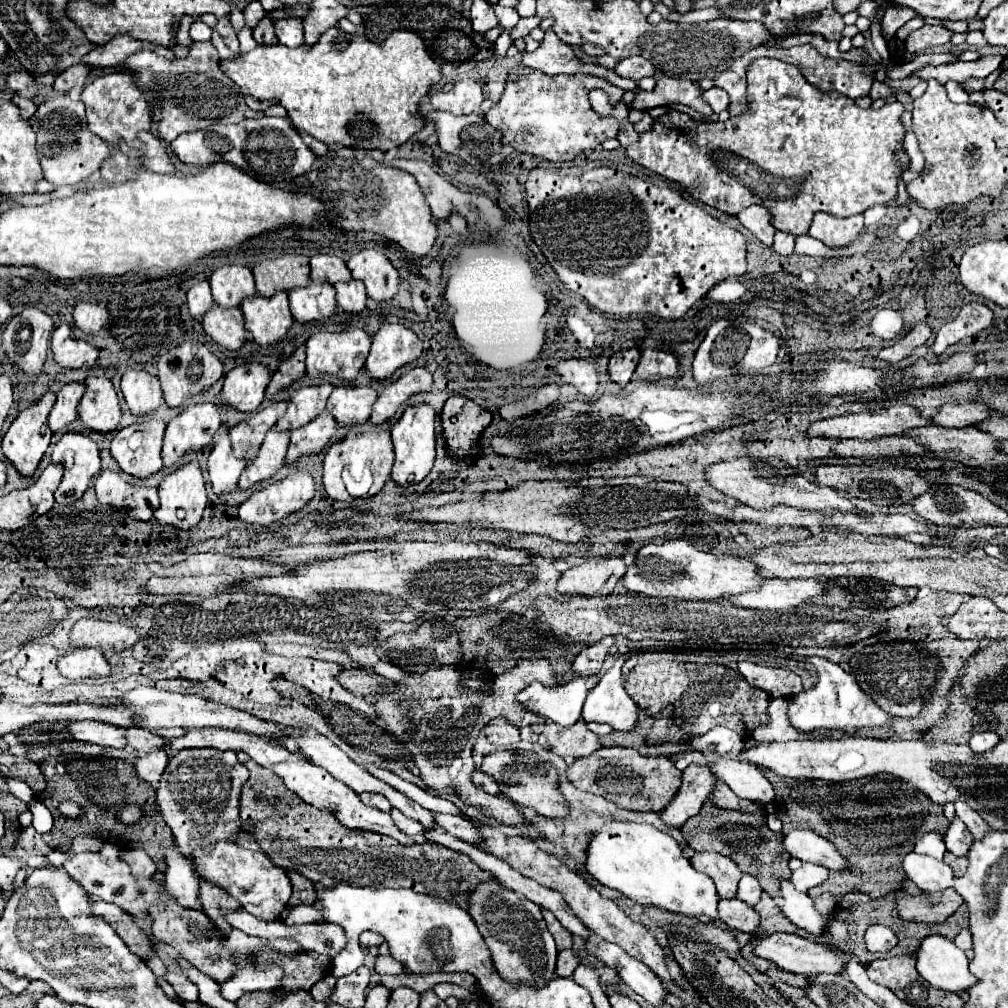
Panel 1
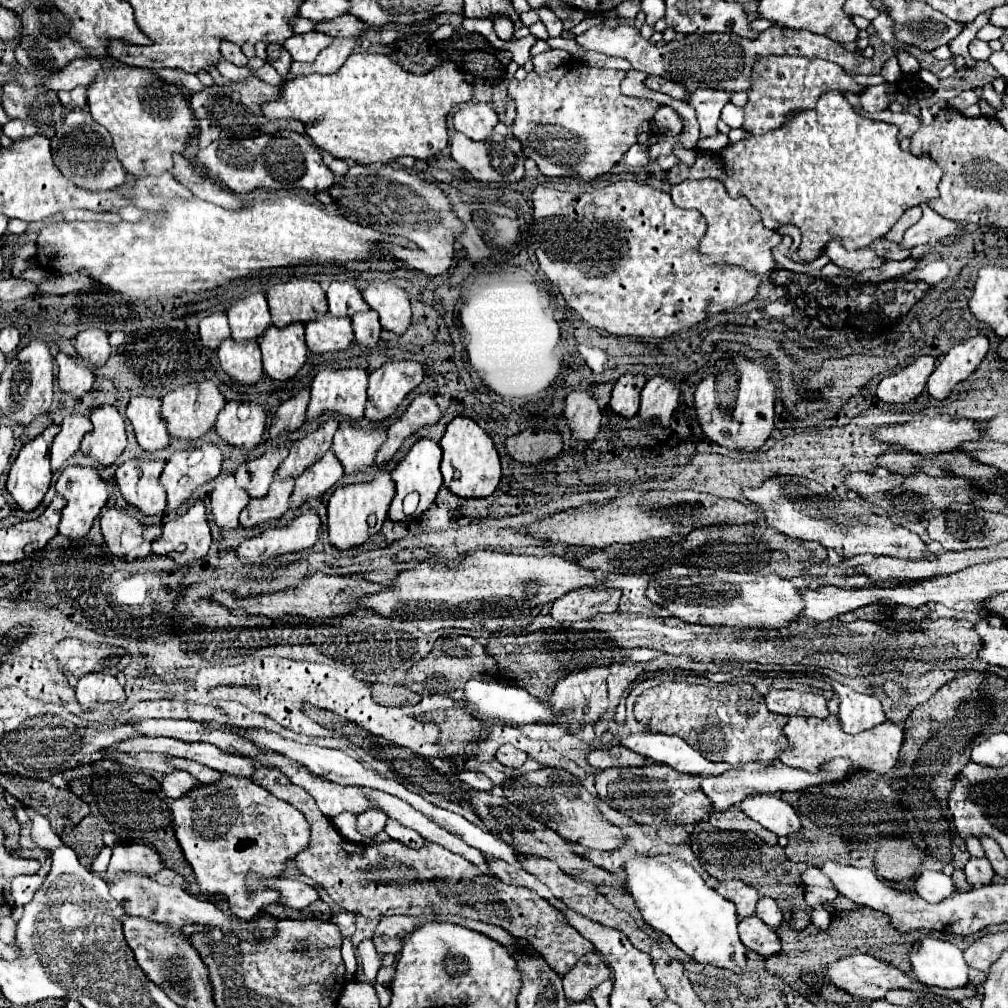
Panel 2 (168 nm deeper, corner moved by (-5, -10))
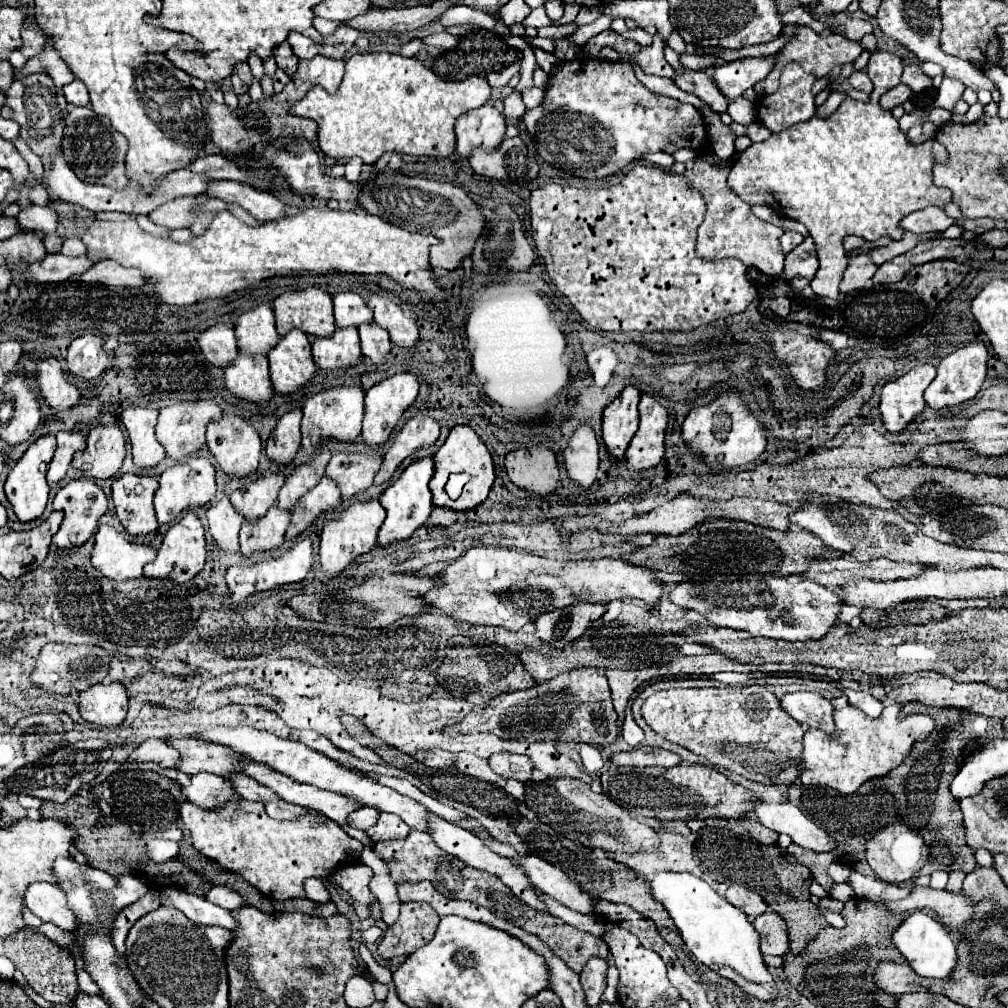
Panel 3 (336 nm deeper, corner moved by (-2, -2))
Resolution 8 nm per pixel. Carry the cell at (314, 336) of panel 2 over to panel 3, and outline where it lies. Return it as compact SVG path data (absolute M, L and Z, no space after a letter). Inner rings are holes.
M337 328L335 336L313 340L313 360L321 370L351 368L361 358L357 328Z

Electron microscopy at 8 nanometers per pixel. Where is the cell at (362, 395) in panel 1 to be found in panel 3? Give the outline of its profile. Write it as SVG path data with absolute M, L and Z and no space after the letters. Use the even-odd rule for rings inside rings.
M341 452L331 458L327 466L327 478L331 478L339 490L341 498L353 498L355 494L363 494L373 486L373 478L379 472L383 456L377 452L353 454Z

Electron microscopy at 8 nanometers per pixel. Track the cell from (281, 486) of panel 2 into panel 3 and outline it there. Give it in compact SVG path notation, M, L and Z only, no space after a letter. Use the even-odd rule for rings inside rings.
M277 506L267 512L263 520L257 520L257 524L243 524L241 528L241 554L245 558L251 558L257 552L267 552L273 548L279 548L285 538L285 530L291 522L291 514L279 510Z

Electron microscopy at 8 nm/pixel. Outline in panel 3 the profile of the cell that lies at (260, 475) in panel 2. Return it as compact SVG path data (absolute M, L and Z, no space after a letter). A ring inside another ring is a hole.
M283 470L265 474L263 478L251 482L245 490L235 490L229 500L233 508L243 514L247 522L255 522L267 514L267 510L277 502L277 494L285 484Z

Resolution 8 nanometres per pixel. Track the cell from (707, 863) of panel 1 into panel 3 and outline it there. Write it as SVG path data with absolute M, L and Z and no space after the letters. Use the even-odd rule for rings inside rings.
M739 884L729 886L725 898L727 898L733 906L741 908L749 918L757 918L757 916L761 916L763 912L767 912L767 908L769 908L757 892L749 890L749 888L743 888L743 886L739 886Z

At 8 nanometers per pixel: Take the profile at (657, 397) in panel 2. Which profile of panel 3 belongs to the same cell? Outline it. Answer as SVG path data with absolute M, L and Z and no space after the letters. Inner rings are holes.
M649 394L641 396L639 402L639 430L633 436L625 462L631 472L657 468L663 460L663 436L667 428L667 410Z

